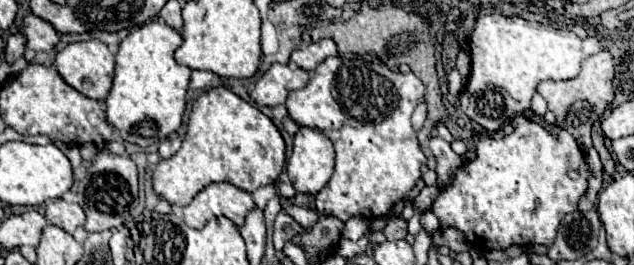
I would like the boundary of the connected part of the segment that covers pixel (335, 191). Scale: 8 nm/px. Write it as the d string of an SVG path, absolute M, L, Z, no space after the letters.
M358 56L326 58L314 72L310 72L310 82L304 88L288 94L284 104L288 108L288 116L298 126L318 128L334 144L334 174L316 196L316 210L320 214L336 216L344 222L352 216L380 218L390 212L396 200L402 200L410 194L422 174L422 166L426 164L426 156L420 152L418 138L410 122L410 116L420 100L424 100L424 86L412 72L392 72L382 62L368 62Z

